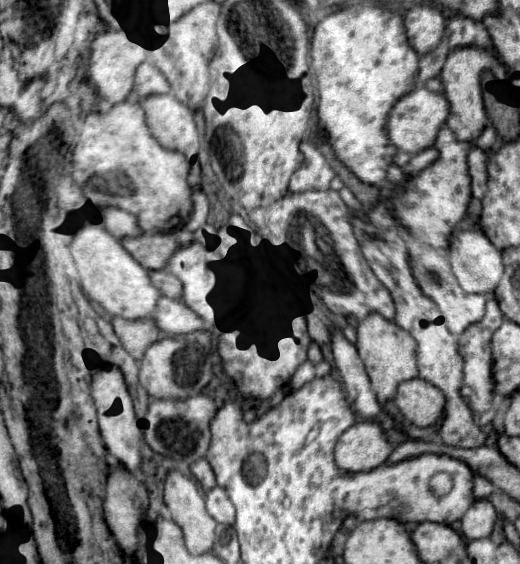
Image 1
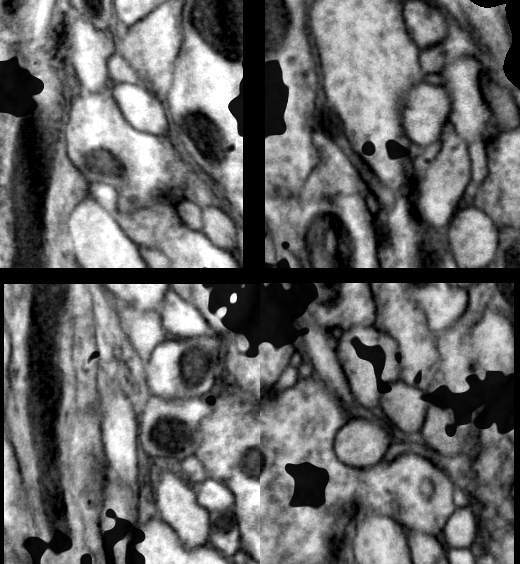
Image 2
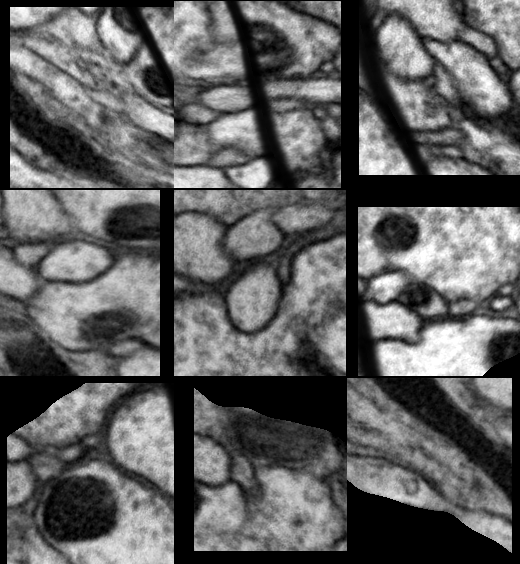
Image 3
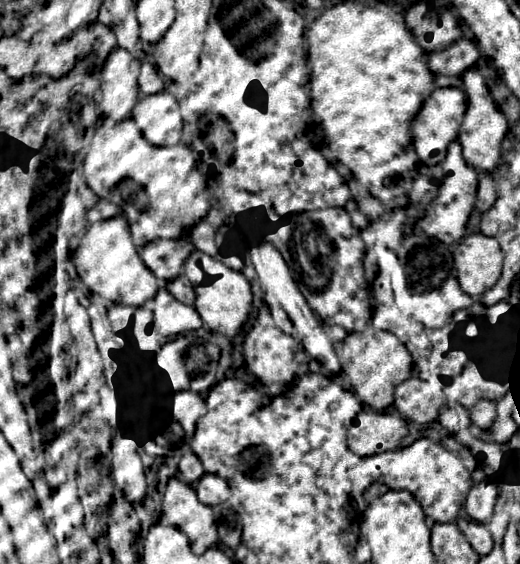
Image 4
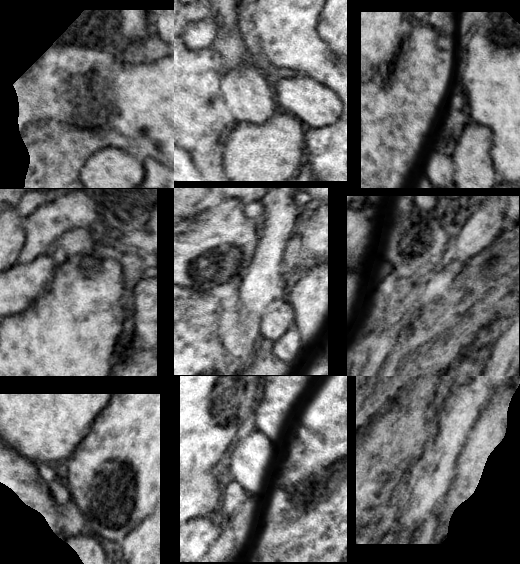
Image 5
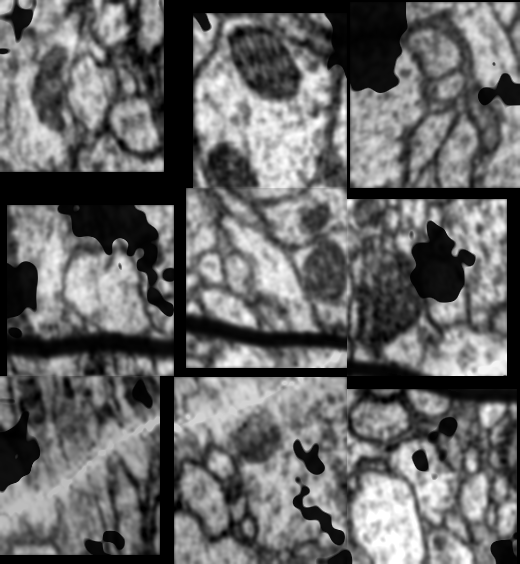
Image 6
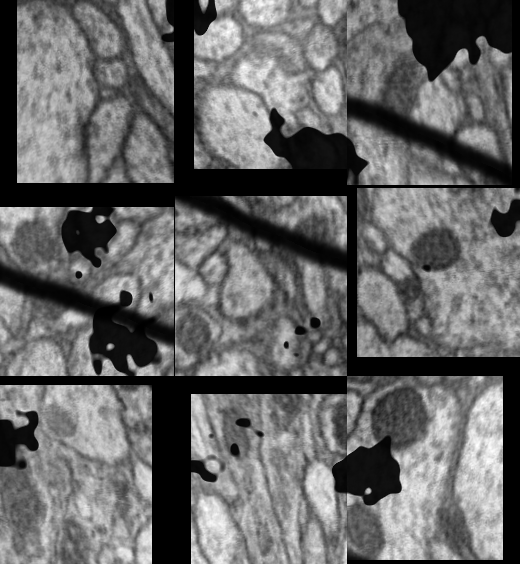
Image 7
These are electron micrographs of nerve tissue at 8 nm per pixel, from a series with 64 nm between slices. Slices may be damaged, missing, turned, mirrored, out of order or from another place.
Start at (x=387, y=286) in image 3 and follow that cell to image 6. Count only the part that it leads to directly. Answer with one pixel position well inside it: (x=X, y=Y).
(x=219, y=465)

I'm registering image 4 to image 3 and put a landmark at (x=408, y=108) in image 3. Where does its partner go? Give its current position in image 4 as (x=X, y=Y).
(x=377, y=161)

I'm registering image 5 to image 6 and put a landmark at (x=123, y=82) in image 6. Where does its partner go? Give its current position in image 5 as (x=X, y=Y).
(x=236, y=497)

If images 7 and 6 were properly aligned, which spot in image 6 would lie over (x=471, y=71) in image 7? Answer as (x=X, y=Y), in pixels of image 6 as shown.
(x=124, y=49)

